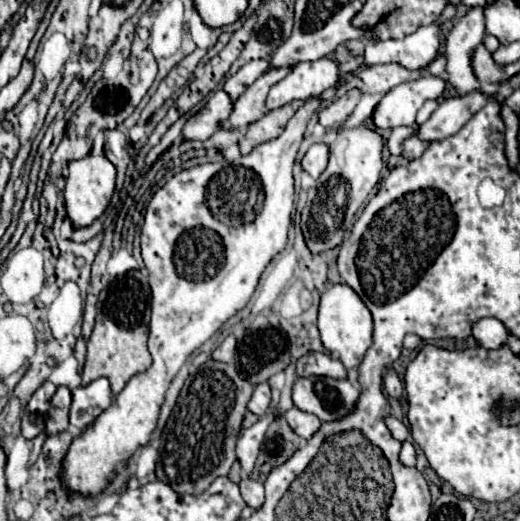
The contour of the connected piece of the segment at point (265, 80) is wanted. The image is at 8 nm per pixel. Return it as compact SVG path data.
M279 67L279 69L269 69L265 71L251 87L247 87L247 91L235 101L235 107L233 107L233 113L229 117L229 123L233 127L241 127L245 129L247 125L251 125L253 121L261 119L265 113L267 113L267 107L265 107L265 99L267 99L267 93L269 89L279 83L281 79L285 79L289 75L289 71L293 69L291 67Z

